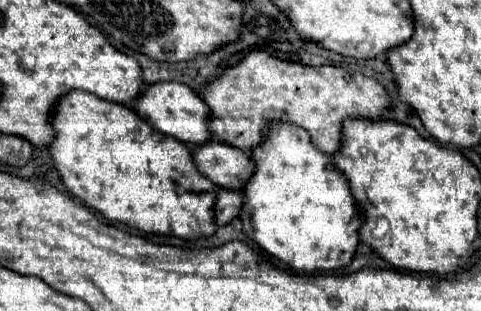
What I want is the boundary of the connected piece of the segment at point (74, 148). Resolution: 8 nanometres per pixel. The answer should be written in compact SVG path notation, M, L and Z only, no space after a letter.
M89 91L63 95L51 123L57 137L49 153L67 191L103 217L143 233L187 241L215 233L213 207L219 187L199 173L185 143L153 129L131 107L105 101Z

